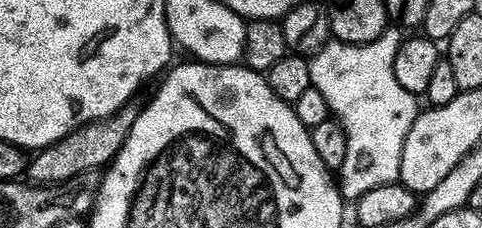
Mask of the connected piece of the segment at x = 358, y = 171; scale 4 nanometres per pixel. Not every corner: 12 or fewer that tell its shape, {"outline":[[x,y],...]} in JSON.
{"outline":[[404,37],[328,40],[310,55],[347,137],[344,199],[398,179],[421,112],[393,76]]}

